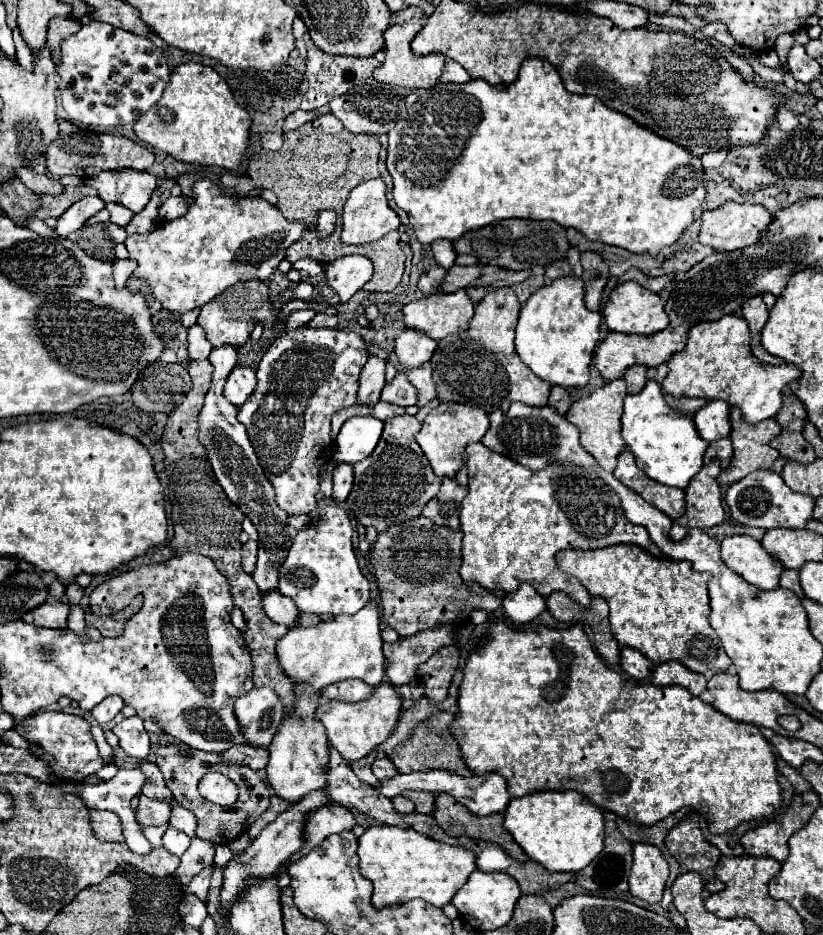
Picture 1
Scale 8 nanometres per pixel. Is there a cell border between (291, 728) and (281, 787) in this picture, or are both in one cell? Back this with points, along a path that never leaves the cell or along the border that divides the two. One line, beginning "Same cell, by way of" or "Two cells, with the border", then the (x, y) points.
Same cell, by way of (283, 756)

